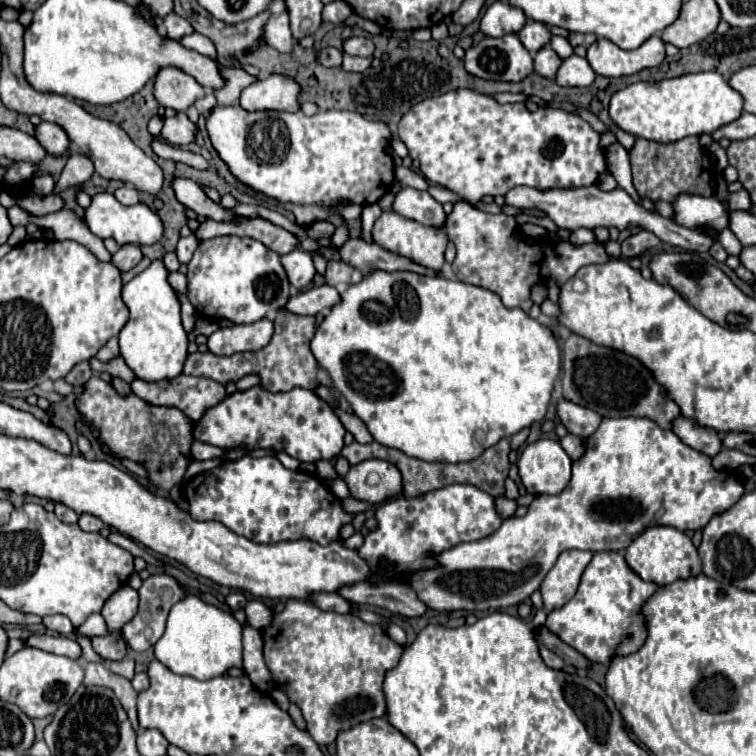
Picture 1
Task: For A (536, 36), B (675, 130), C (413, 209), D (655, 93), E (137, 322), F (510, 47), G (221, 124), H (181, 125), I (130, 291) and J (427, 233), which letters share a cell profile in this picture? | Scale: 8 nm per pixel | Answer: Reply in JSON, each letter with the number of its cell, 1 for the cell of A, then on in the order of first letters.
{"A":1,"B":2,"C":3,"D":2,"E":4,"F":5,"G":6,"H":7,"I":4,"J":8}

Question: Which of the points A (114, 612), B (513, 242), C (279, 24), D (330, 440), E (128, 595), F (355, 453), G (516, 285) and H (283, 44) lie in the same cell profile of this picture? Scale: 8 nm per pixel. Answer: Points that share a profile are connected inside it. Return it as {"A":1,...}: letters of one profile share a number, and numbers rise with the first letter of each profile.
{"A":1,"B":2,"C":3,"D":4,"E":1,"F":5,"G":2,"H":3}

